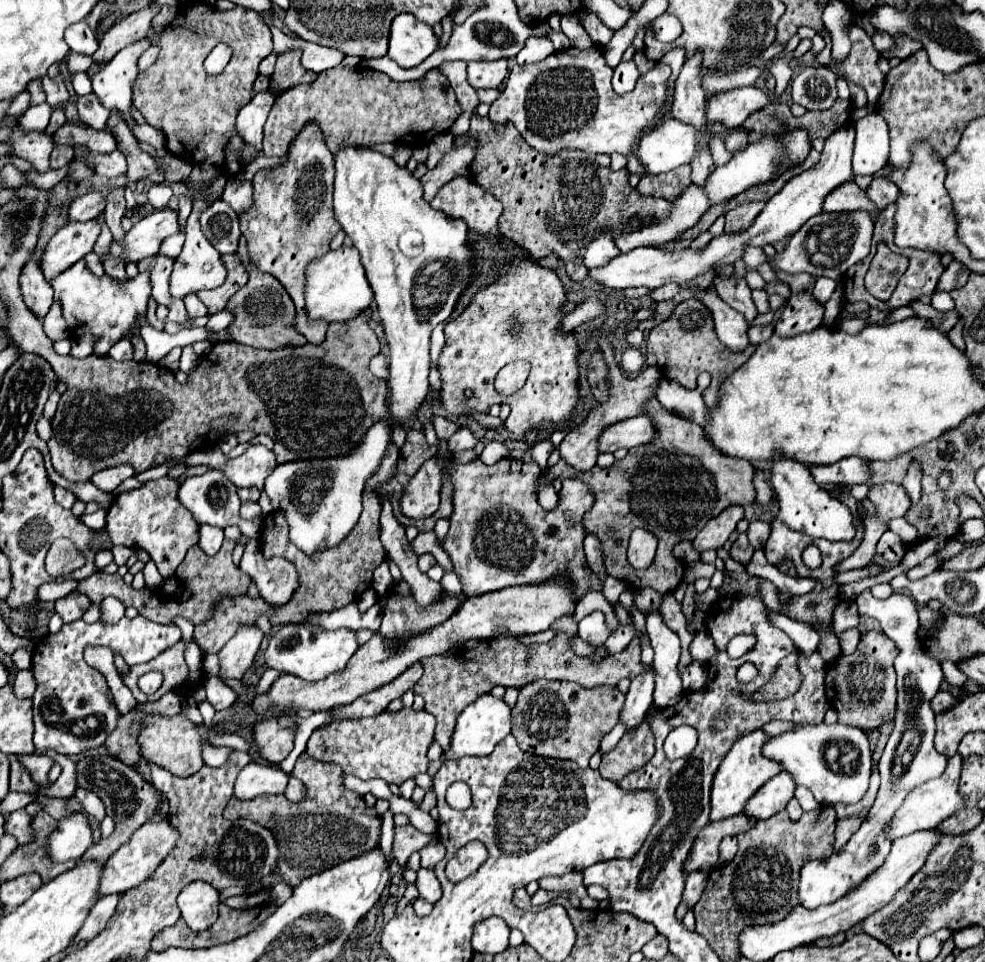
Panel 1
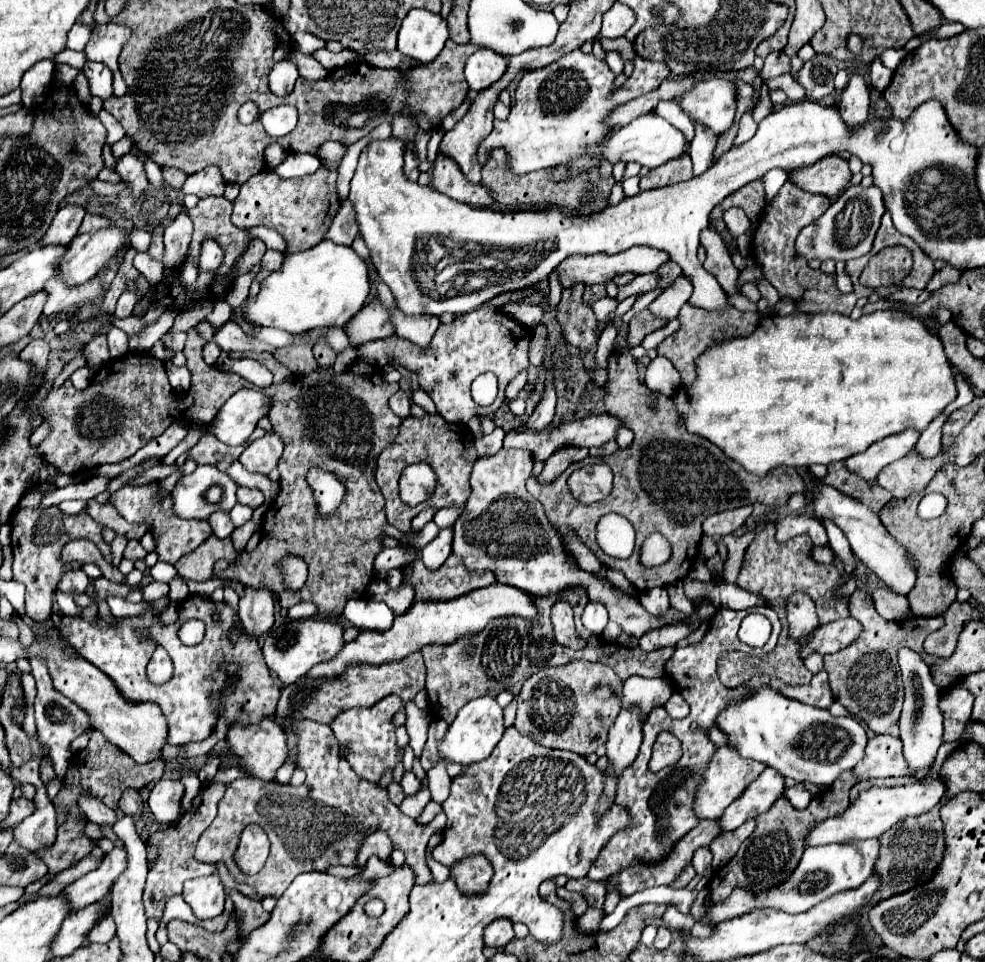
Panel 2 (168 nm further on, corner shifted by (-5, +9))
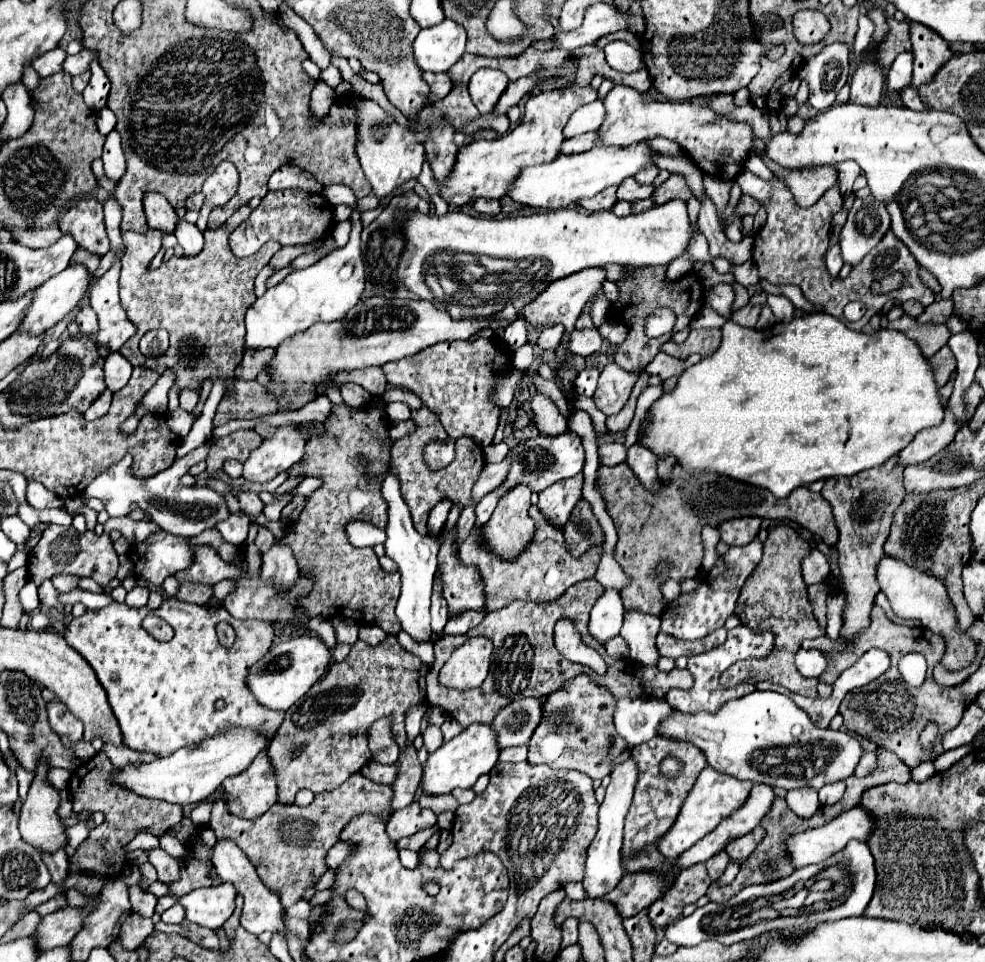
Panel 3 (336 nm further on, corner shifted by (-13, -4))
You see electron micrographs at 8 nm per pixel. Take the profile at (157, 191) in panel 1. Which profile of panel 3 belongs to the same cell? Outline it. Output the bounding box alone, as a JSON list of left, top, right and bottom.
[120,205,280,395]

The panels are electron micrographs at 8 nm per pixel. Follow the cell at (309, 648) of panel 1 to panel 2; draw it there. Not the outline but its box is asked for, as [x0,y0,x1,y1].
[262,618,344,684]

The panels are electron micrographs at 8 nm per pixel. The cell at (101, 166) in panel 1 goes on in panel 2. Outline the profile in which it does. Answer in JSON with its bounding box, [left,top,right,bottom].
[116,154,148,198]

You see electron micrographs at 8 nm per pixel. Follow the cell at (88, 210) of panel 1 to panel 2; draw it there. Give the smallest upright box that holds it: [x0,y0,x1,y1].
[42,204,86,244]

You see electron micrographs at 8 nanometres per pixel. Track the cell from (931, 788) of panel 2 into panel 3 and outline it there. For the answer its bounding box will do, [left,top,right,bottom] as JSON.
[786,807,874,869]

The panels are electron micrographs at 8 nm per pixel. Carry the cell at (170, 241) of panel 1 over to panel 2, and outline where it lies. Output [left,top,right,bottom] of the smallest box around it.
[130,228,154,252]

